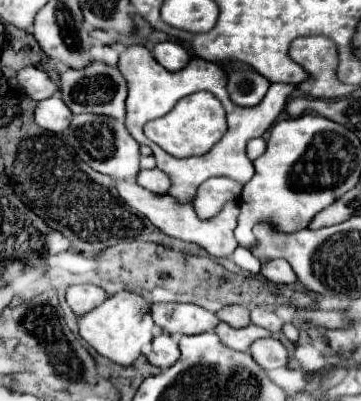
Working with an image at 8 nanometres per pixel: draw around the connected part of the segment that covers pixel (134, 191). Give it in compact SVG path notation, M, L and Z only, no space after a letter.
M125 180L117 182L117 190L119 190L119 196L131 208L145 214L151 220L151 224L155 224L161 232L165 232L171 238L199 244L215 258L229 258L233 254L233 250L239 246L233 238L233 228L235 228L235 222L239 216L239 202L235 202L235 200L229 200L217 216L213 216L209 220L201 220L193 208L193 202L179 202L175 196L169 196L169 194L163 194L163 196L153 194L149 190L143 190L137 182L125 182Z

